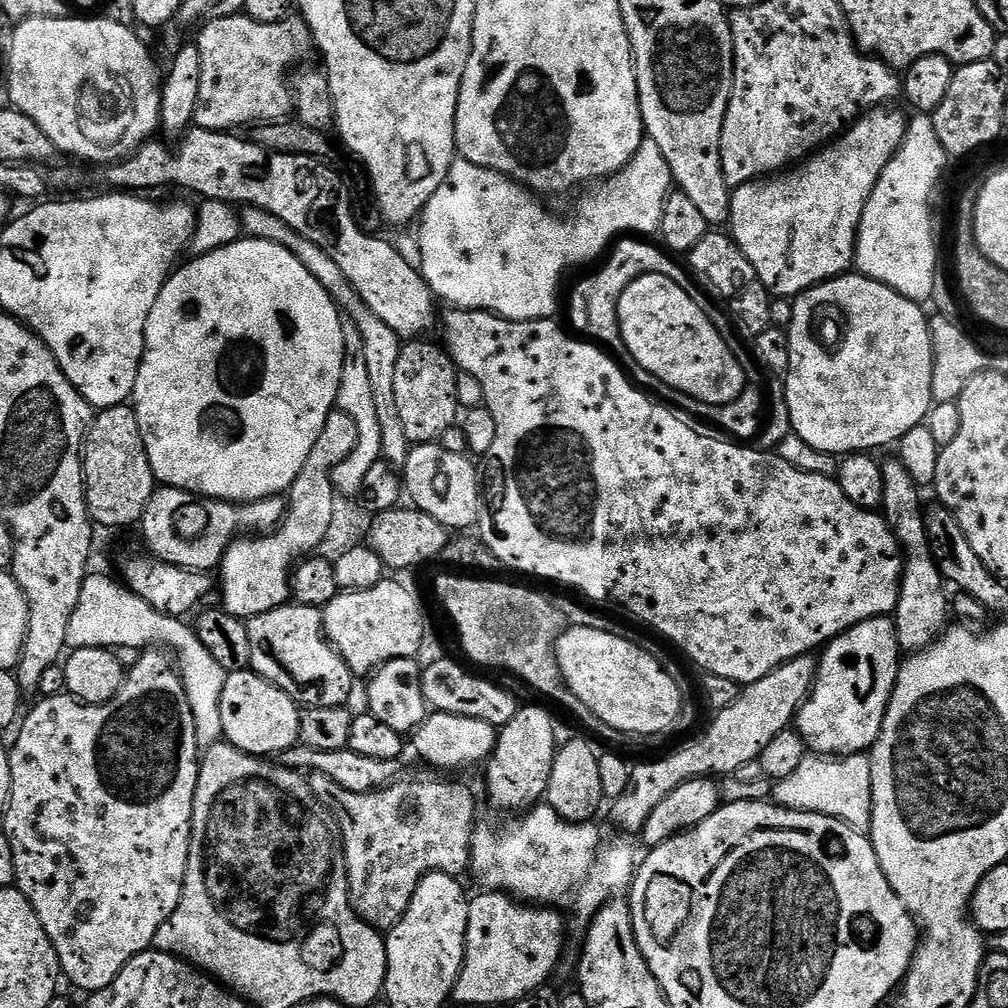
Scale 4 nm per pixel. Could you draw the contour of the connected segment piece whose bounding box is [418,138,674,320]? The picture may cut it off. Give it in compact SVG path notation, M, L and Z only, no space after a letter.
M646 138L624 169L607 177L597 188L600 188L597 192L582 197L572 216L563 220L544 205L547 203L537 193L529 192L523 184L517 184L509 176L463 158L453 160L442 186L434 190L434 198L430 198L418 220L418 267L432 295L443 303L445 300L452 308L492 312L507 320L553 319L557 315L556 299L560 296L560 283L571 268L580 268L591 260L599 261L609 251L613 241L625 234L659 233L664 203L669 192L673 191L674 181L666 158L662 158L662 150Z

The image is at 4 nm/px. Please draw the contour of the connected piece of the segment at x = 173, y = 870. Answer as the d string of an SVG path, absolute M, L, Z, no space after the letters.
M144 650L135 658L137 658L136 665L127 669L124 685L117 690L114 698L110 698L105 704L85 704L75 696L67 694L37 699L37 704L29 712L27 709L19 725L21 728L16 736L16 745L11 745L8 753L12 785L8 795L8 811L2 816L4 820L2 835L14 849L15 887L19 888L34 906L58 954L63 979L65 981L68 979L74 987L81 988L84 994L91 994L110 986L110 982L118 978L121 970L135 956L149 951L155 945L158 930L170 918L170 914L174 914L182 898L188 851L192 841L194 794L198 786L202 759L202 749L198 746L194 734L194 714L190 714L190 702L186 702L186 690L180 681L180 673L175 663L163 651Z

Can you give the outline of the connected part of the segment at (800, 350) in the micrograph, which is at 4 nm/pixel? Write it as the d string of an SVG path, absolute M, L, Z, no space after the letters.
M859 274L836 276L825 280L823 284L815 284L810 290L801 292L795 297L792 309L794 318L788 327L790 342L790 366L786 373L788 381L784 384L784 400L788 403L788 420L792 423L791 431L802 442L814 446L814 450L830 452L840 458L845 454L868 454L872 448L884 448L887 444L895 445L907 432L921 427L927 421L928 411L934 403L932 399L932 383L934 382L934 350L932 349L932 326L930 316L923 312L921 305L910 298L902 298L890 286L882 286L882 282L874 282Z

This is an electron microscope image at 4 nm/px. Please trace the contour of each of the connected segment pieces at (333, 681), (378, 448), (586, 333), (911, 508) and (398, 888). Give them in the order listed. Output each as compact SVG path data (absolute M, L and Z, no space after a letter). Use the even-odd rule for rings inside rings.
M287 602L280 608L270 609L268 613L248 618L246 623L250 638L251 671L278 686L278 690L290 694L292 701L304 708L342 708L349 703L354 674L339 652L328 643L321 609Z
M348 322L344 325L344 365L336 403L341 411L354 420L358 440L354 450L338 466L334 466L331 477L335 491L349 498L359 497L362 481L370 471L370 466L382 460L382 430L378 427L378 414L374 410L374 397L370 393L370 377L366 371L366 358L362 354L362 334L356 324Z
M617 239L611 245L606 259L599 265L601 268L597 272L590 273L589 276L582 277L573 286L572 293L568 296L568 320L572 323L573 328L571 331L595 342L609 354L616 354L616 351L621 351L622 348L620 323L618 322L620 296L626 290L626 286L630 286L630 282L634 282L646 274L662 274L662 278L670 278L675 284L682 286L682 290L686 290L686 294L690 294L690 298L696 300L696 305L708 315L712 324L720 326L726 320L725 309L710 299L708 293L690 275L687 267L679 268L672 261L675 259L667 251L661 250L659 247L656 249L654 245L647 244L644 240L647 239Z
M899 458L883 461L882 482L884 483L882 515L890 526L894 538L900 543L904 557L904 571L900 574L900 593L894 613L896 641L905 653L911 654L929 648L949 623L948 596L944 593L946 581L938 570L936 559L932 557L928 535L924 529L925 509L920 508L920 492L916 489L919 488L918 482L910 478Z
M317 775L314 780L314 791L321 801L330 805L338 821L340 839L344 842L348 896L352 899L352 908L360 919L377 930L393 928L404 917L410 906L410 898L414 898L418 882L427 872L445 872L459 877L460 871L463 868L465 871L469 867L472 855L472 830L477 823L476 800L464 784L439 784L436 780L417 779L415 782L390 784L378 792L350 794L350 790L342 790L342 786L330 782L330 778ZM408 790L418 790L418 804L414 806L418 818L412 822L406 820L404 824L400 820L400 806L396 802L396 796Z

